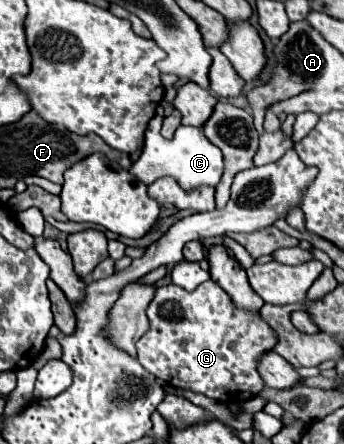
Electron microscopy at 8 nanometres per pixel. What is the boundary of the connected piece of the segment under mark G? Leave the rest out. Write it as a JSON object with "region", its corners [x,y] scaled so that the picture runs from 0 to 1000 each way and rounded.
{"region":[[[599,633],[564,655],[541,655],[506,637],[459,646],[436,691],[424,696],[424,709],[436,723],[436,741],[395,773],[401,813],[459,854],[512,876],[552,876],[657,912],[709,908],[709,899],[733,899],[762,876],[773,876],[773,863],[750,840],[750,813],[767,795],[797,786],[797,777],[808,773],[808,755],[762,718],[756,705],[686,691],[669,664],[622,633]]]}

